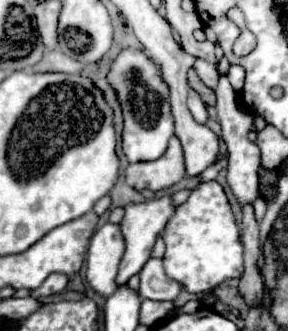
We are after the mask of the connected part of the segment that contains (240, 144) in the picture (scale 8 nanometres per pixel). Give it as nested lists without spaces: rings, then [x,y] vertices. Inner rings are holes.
[[[220,76],[220,82],[216,86],[216,110],[220,116],[220,124],[222,124],[222,140],[228,146],[228,186],[234,194],[234,198],[238,200],[238,204],[244,208],[246,204],[254,204],[254,200],[258,198],[258,168],[260,168],[260,150],[256,148],[256,144],[252,144],[246,134],[252,130],[254,126],[254,118],[252,114],[240,110],[236,106],[236,92],[232,90],[230,82],[226,76]]]

